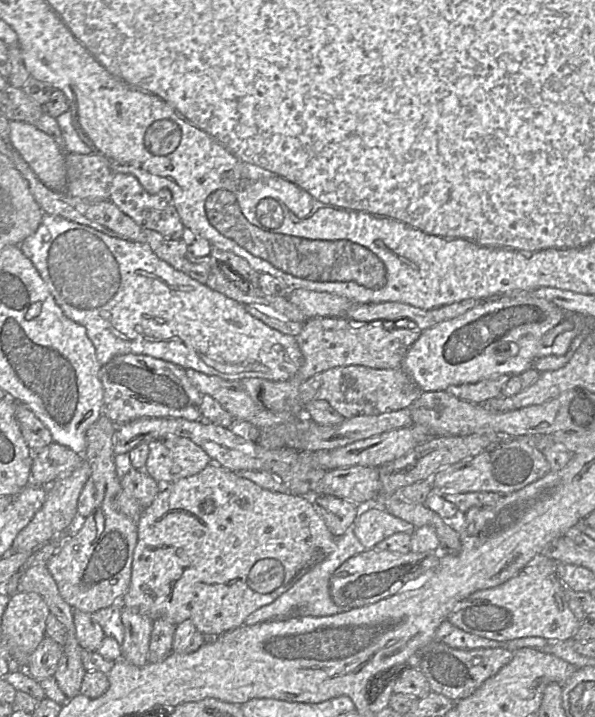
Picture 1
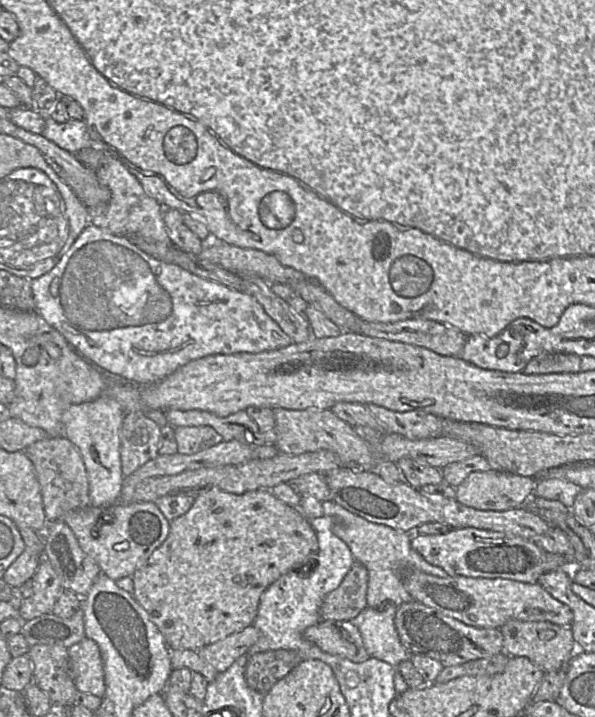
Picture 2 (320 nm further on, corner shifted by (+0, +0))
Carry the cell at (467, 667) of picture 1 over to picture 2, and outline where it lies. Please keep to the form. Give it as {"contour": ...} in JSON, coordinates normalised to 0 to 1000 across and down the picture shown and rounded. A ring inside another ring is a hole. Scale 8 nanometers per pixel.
{"contour":[[[697,837],[666,847],[662,870],[687,918],[691,914],[721,916],[738,922],[745,930],[812,919],[845,909],[845,886],[839,877],[783,872]]]}

